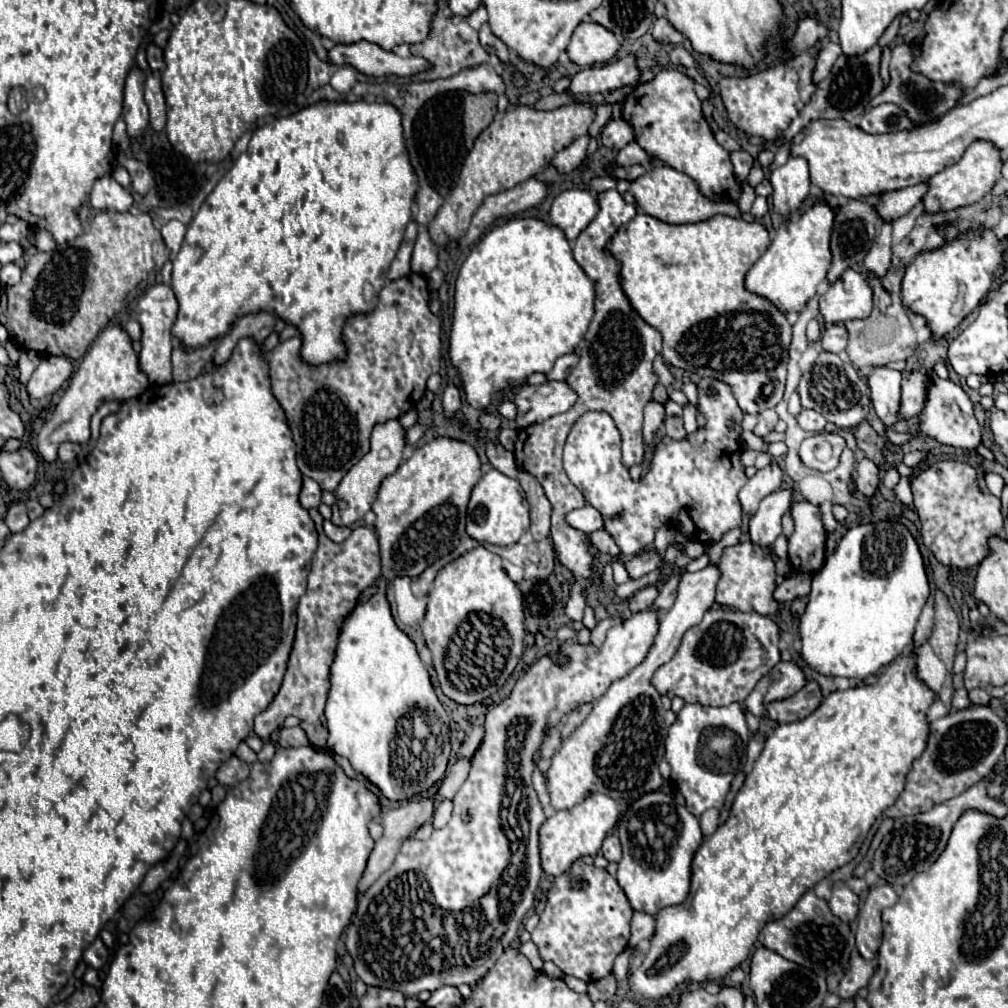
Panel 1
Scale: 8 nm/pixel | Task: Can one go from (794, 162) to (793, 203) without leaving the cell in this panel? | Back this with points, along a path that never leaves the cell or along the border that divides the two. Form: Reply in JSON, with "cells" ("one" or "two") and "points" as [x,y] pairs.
{"cells":"one","points":[[791,191]]}

